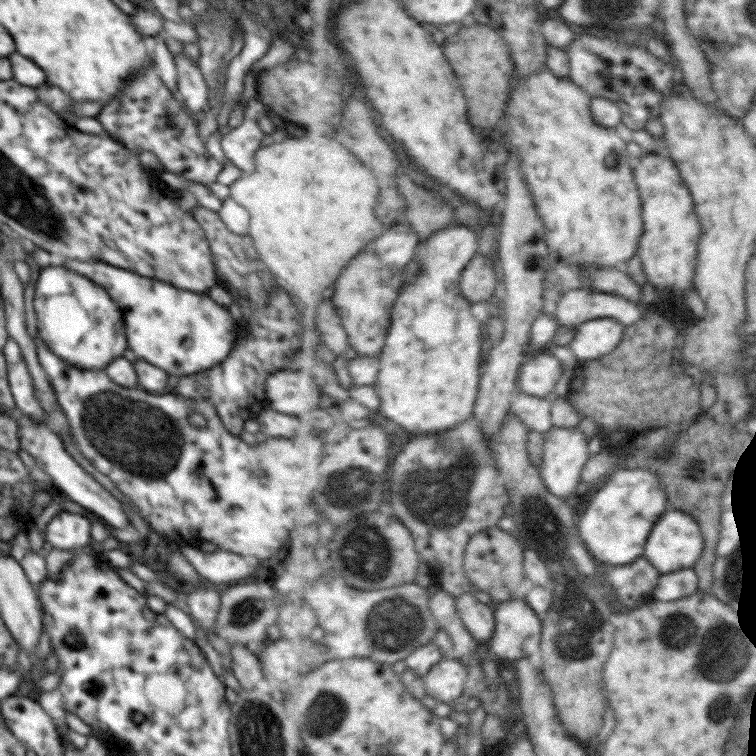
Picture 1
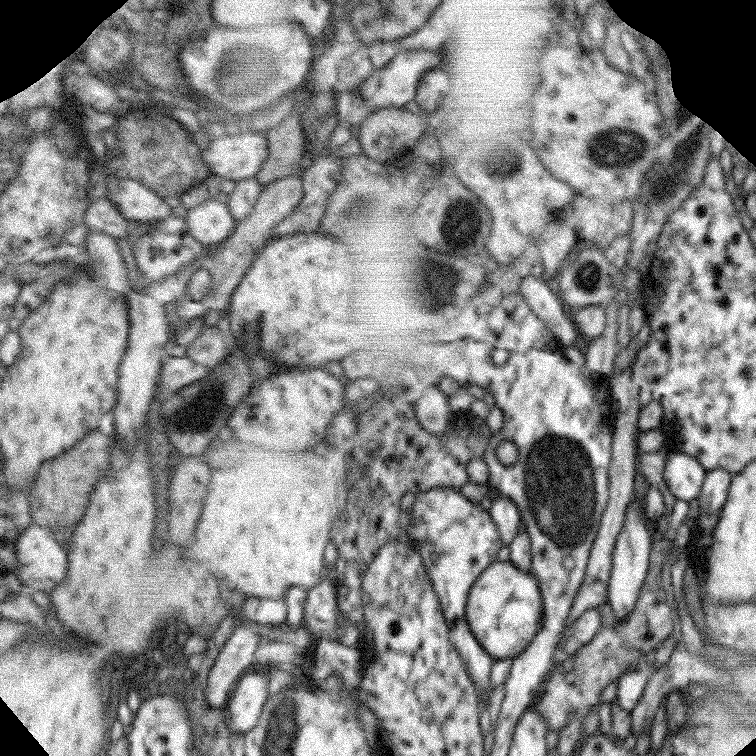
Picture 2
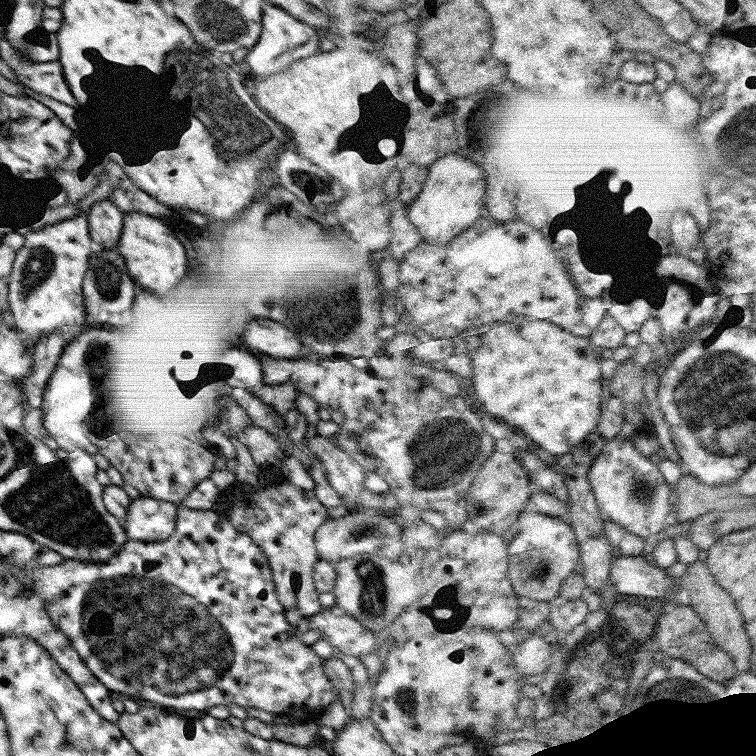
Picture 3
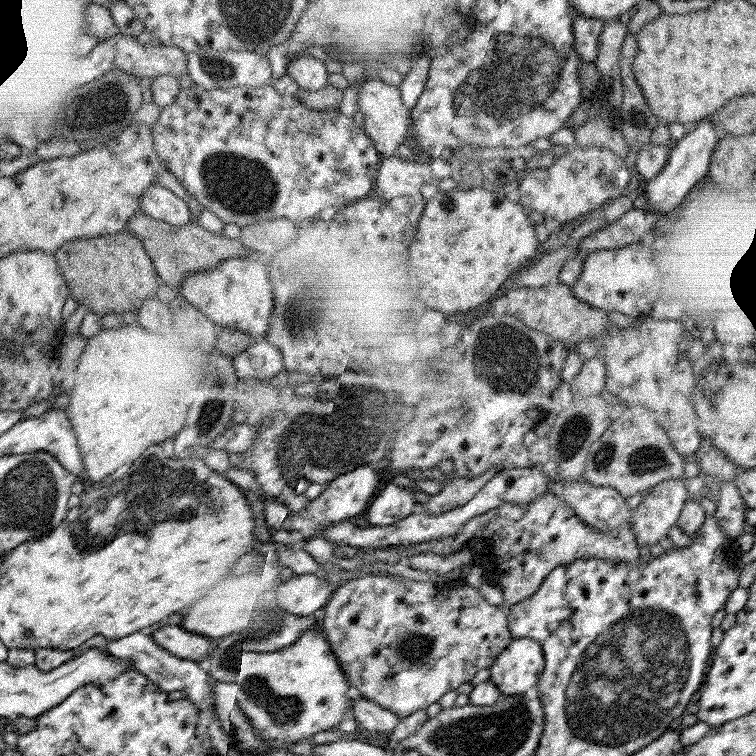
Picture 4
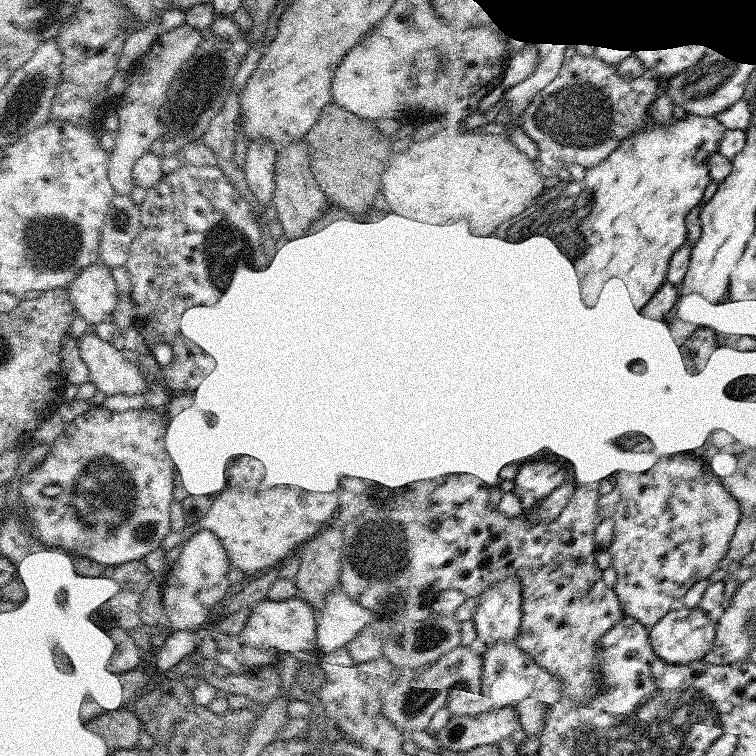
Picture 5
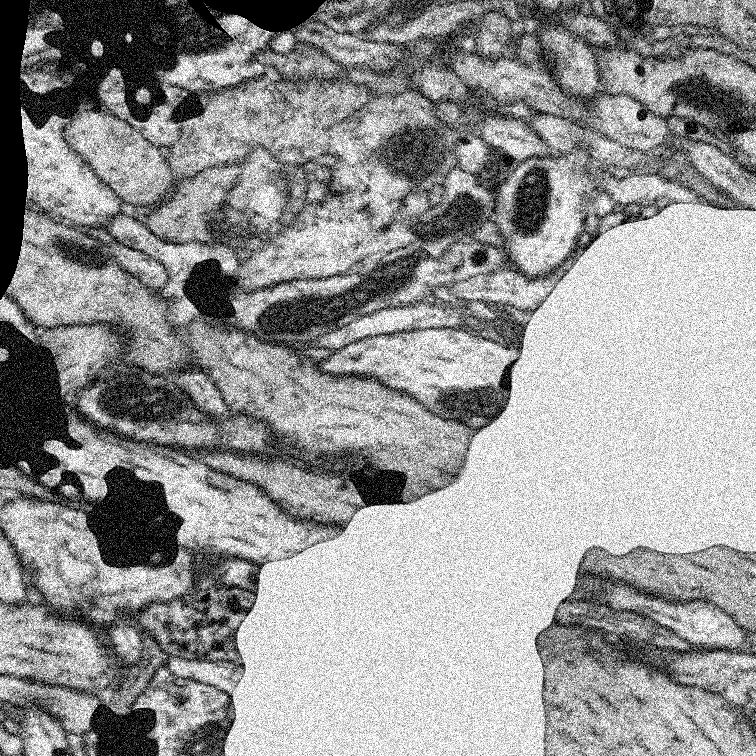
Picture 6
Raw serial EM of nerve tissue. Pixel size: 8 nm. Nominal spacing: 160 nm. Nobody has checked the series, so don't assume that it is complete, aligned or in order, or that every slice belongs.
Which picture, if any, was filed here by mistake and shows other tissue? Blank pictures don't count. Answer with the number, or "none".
6

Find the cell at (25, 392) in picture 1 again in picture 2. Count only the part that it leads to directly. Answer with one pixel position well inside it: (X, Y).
(579, 632)

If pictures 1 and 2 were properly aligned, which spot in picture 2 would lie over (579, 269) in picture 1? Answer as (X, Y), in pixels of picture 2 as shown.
(105, 264)

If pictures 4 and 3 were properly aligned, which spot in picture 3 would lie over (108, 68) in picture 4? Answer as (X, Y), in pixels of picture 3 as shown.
(655, 16)

